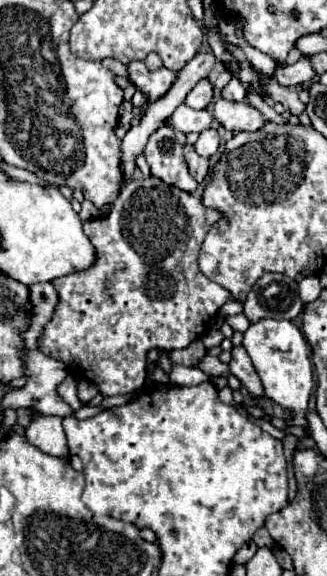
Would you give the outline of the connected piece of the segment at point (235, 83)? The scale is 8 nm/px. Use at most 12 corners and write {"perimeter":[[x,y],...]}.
{"perimeter":[[230,80],[222,90],[226,100],[242,102],[246,98],[246,90],[240,80]]}

